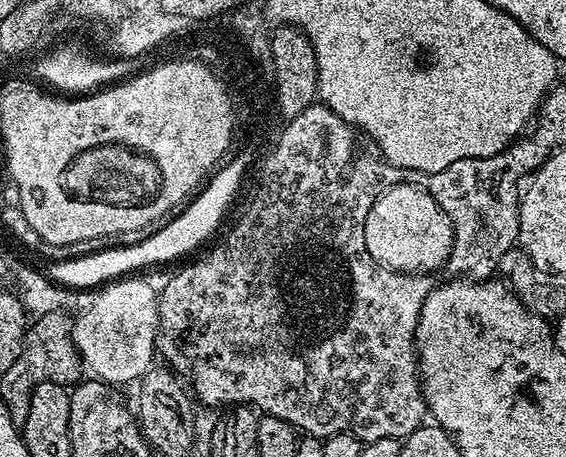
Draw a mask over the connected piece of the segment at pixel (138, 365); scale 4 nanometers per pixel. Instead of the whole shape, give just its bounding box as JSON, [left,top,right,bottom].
[73,275,159,387]

